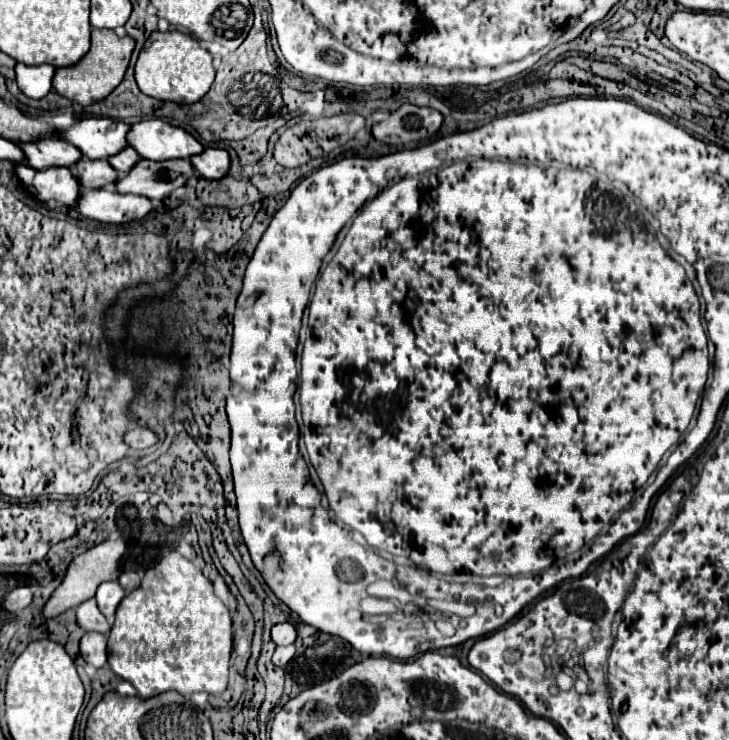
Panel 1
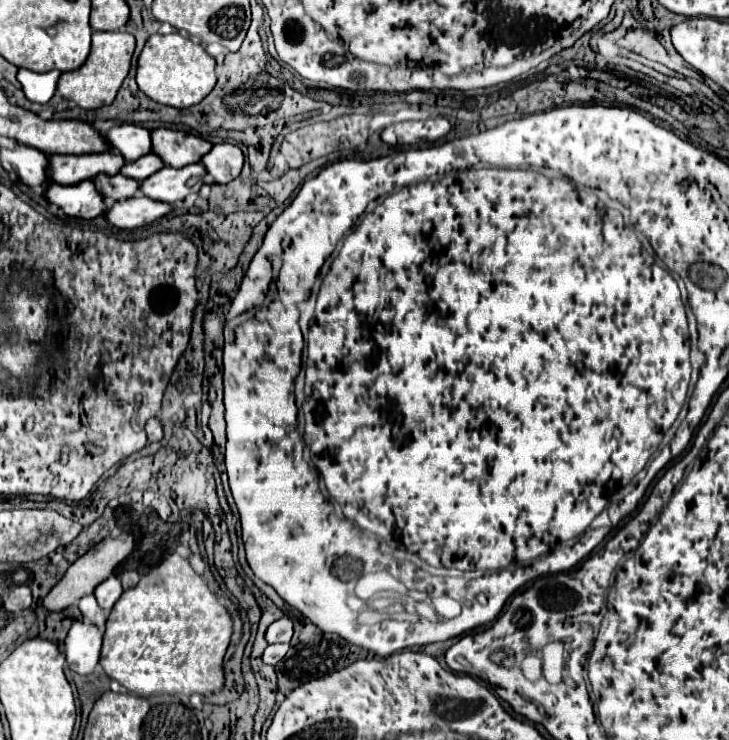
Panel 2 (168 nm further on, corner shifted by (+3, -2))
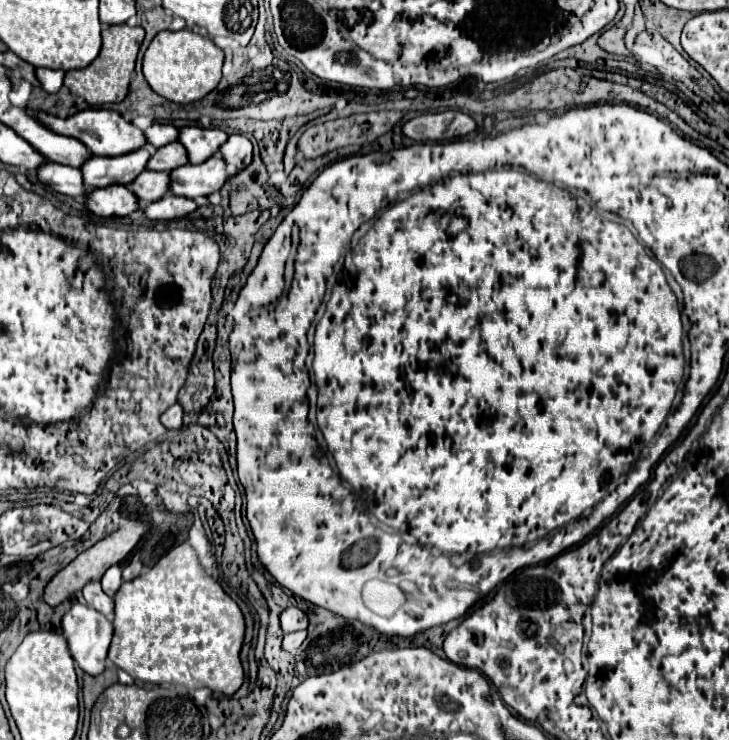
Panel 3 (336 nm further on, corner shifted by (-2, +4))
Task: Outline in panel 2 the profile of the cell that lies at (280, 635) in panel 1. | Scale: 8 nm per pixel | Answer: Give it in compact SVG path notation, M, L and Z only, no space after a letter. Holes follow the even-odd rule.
M283 616L281 620L273 622L269 628L267 628L267 642L269 644L277 644L277 642L289 642L293 636L293 622Z

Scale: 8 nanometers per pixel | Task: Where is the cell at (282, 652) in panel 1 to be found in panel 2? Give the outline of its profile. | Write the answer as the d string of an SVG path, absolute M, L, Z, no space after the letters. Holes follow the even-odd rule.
M269 644L265 648L265 654L263 654L265 664L273 664L275 666L277 662L281 662L285 658L287 650L289 650L289 644Z

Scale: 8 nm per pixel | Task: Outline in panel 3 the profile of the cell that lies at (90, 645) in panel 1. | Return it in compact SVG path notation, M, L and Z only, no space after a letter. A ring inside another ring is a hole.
M74 602L70 606L70 610L62 616L62 632L64 632L64 638L68 640L68 648L70 648L70 654L72 658L76 660L76 664L86 672L86 674L92 674L92 676L98 676L104 672L106 668L106 656L108 656L108 648L110 648L110 640L114 636L114 628L112 628L112 622L106 620L98 610L86 606L86 604L80 604L80 602Z

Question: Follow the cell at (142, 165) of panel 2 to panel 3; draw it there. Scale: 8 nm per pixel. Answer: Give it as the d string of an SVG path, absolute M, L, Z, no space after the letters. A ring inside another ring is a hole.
M172 142L164 148L158 148L154 152L154 156L148 162L148 170L174 170L176 166L184 166L188 164L188 154L184 150L184 146L180 146L180 142Z

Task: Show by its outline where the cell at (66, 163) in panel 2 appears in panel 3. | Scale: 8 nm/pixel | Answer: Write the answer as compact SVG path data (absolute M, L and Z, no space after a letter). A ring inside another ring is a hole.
M140 148L132 154L124 154L124 156L116 156L116 158L92 156L82 166L84 184L88 190L90 188L108 188L114 184L128 186L138 178L138 174L142 170L146 170L150 156L152 154L148 148Z

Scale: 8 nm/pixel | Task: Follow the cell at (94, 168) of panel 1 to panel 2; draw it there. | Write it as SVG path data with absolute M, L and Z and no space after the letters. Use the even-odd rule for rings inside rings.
M121 174L115 176L95 176L95 186L99 188L99 192L103 194L103 198L111 204L129 196L135 196L139 190L139 182Z

